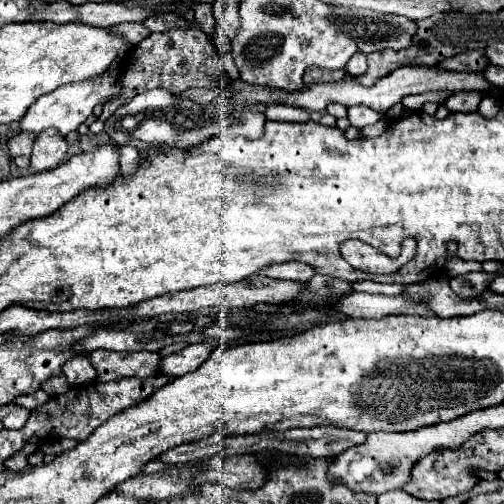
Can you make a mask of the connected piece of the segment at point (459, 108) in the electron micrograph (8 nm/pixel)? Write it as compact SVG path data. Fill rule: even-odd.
M471 90L471 92L455 92L449 98L445 98L445 106L451 112L475 112L479 102L481 102L483 94L479 90Z

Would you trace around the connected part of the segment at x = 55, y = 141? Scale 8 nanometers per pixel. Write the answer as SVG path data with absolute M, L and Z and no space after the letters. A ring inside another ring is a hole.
M43 130L41 134L37 134L37 140L33 142L33 154L31 154L31 164L29 168L33 172L43 172L49 170L57 164L61 164L63 156L67 152L67 142L63 140L61 134L57 134L57 130Z

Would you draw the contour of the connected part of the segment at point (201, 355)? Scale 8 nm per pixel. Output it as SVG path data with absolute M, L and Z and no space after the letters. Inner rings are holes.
M191 344L177 354L169 354L161 358L159 372L165 376L175 376L175 378L183 376L187 372L197 370L209 358L209 354L211 354L209 344Z

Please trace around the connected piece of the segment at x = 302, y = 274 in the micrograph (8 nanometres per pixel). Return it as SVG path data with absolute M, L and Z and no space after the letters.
M285 262L285 264L271 264L263 272L263 276L269 278L279 278L279 280L295 280L295 282L307 282L311 280L317 272L313 266L303 266L301 262Z

